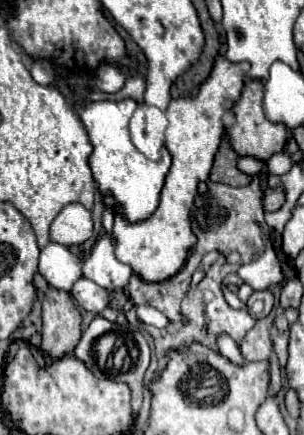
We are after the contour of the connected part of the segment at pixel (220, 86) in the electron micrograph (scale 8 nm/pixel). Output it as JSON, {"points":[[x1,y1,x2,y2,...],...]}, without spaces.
{"points":[[223,54,217,56,209,78,201,84,197,96,173,98,165,110,169,128,165,136,165,146,173,158,169,176,165,178,165,186,161,190,161,200,153,216,147,220,139,220,137,224,125,220,123,216,115,216,113,224,113,240,115,240,115,256,129,264,137,276,145,282,163,282,175,276,193,244,197,244,197,236,193,236,191,228,191,208,197,196,199,182,209,180,209,172,213,166,213,158,223,138,223,114,235,104,243,88,243,68,241,64,233,64,225,60]]}

